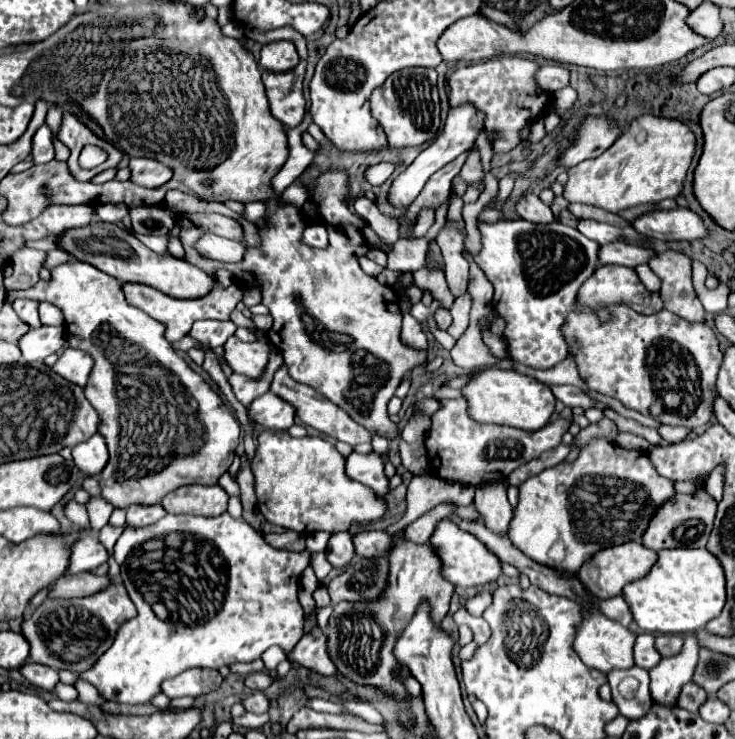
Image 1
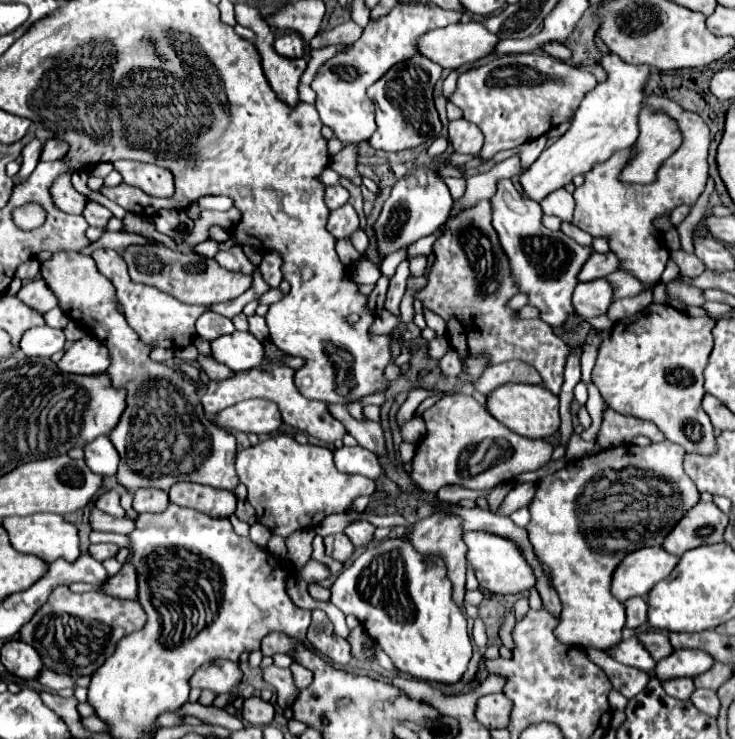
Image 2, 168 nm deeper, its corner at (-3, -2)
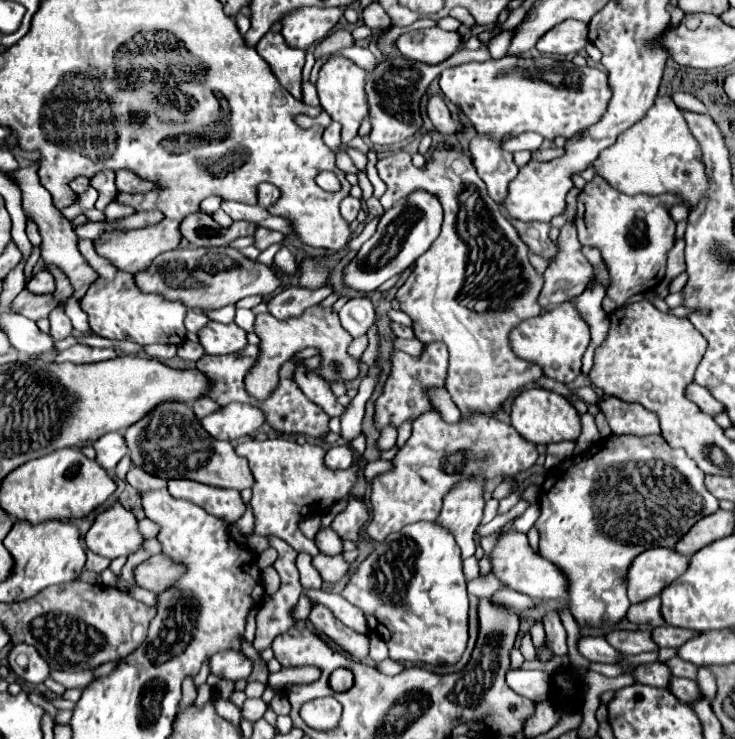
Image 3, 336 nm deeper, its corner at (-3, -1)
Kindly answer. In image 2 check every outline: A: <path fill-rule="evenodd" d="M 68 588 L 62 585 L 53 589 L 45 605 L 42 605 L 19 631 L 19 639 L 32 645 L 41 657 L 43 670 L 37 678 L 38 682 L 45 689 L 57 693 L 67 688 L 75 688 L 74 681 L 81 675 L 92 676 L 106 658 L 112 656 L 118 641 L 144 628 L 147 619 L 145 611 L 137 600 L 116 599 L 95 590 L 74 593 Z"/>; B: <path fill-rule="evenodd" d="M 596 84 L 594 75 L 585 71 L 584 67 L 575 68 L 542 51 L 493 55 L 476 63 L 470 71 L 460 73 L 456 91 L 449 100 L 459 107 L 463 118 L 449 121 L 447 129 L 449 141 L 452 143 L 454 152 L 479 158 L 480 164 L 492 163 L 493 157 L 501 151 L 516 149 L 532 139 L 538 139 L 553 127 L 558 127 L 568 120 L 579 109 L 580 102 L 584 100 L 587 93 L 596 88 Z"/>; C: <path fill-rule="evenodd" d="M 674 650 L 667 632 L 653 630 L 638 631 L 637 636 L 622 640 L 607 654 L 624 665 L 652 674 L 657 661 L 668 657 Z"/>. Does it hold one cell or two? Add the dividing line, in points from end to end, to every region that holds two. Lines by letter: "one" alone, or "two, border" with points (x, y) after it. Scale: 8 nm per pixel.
A: two, border (43, 668), (47, 667), (56, 672), (68, 674), (75, 679)
B: two, border (462, 118), (473, 122), (482, 133), (483, 144), (478, 153), (479, 157)
C: two, border (637, 636), (645, 649), (656, 662)

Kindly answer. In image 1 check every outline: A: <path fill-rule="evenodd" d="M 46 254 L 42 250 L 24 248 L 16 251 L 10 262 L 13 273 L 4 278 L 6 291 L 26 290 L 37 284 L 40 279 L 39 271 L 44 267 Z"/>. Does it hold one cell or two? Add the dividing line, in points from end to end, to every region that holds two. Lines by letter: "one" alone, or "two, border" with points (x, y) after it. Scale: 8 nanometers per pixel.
A: one

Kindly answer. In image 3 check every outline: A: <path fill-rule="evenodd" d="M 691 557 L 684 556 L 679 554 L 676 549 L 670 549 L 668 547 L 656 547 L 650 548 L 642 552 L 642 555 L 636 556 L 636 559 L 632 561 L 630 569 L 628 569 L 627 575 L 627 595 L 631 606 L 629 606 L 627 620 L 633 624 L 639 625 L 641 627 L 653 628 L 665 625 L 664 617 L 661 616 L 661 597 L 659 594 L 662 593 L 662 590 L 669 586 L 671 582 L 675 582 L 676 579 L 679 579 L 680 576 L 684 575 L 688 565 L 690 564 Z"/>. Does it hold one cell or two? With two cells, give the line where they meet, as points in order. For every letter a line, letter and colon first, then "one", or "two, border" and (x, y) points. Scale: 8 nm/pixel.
A: two, border (658, 596), (654, 595), (631, 605)

